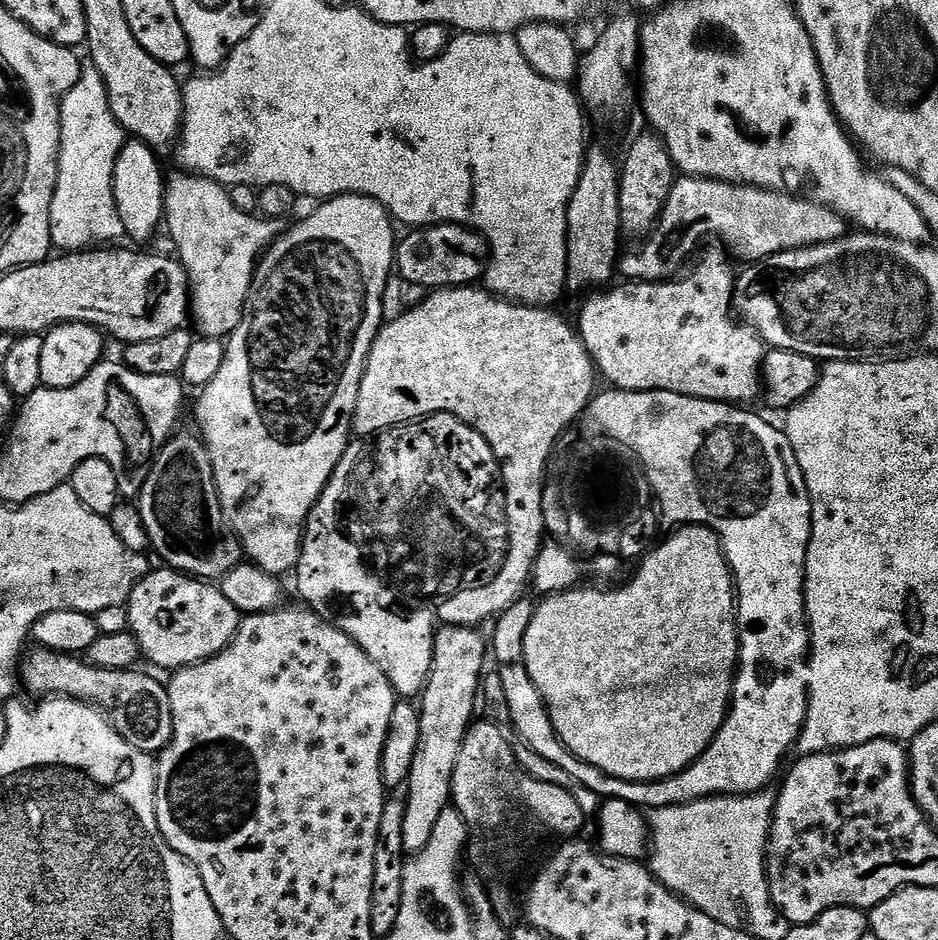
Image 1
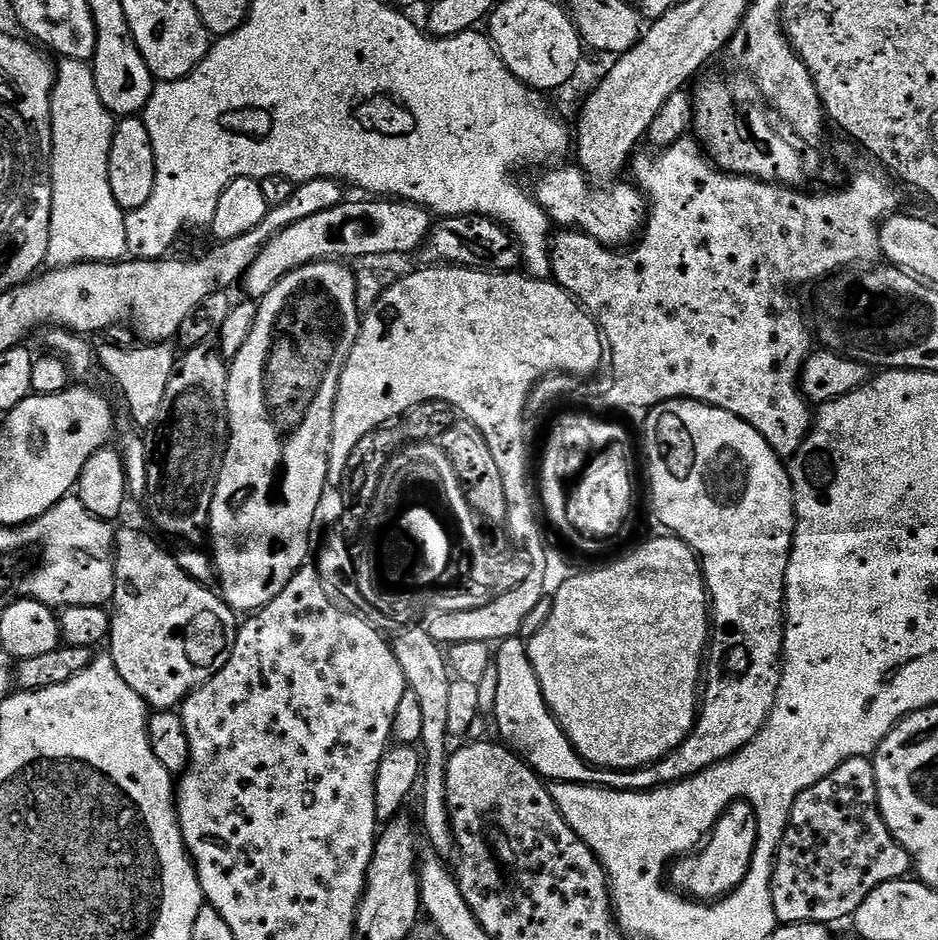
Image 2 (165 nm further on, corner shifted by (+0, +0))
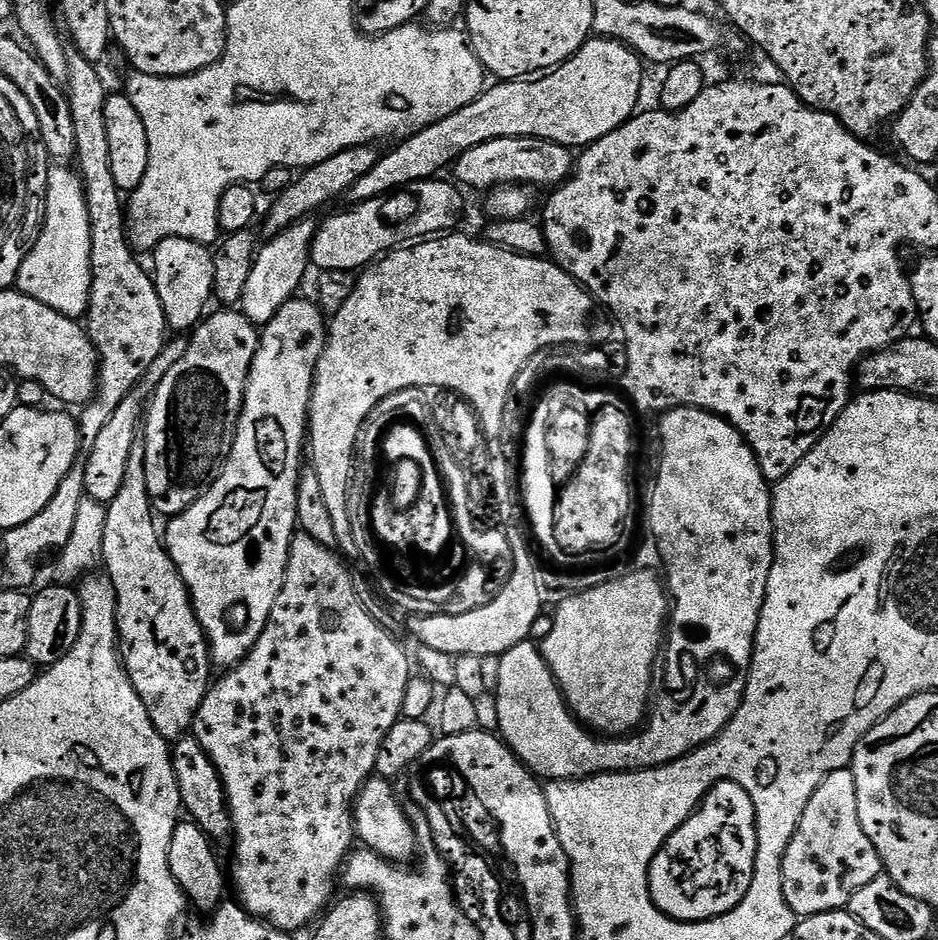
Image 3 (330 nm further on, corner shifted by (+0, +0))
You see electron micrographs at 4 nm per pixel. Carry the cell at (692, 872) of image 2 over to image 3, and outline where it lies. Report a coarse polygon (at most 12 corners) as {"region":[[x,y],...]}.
{"region":[[723,780],[658,850],[672,920],[730,914],[757,858],[754,802]]}

